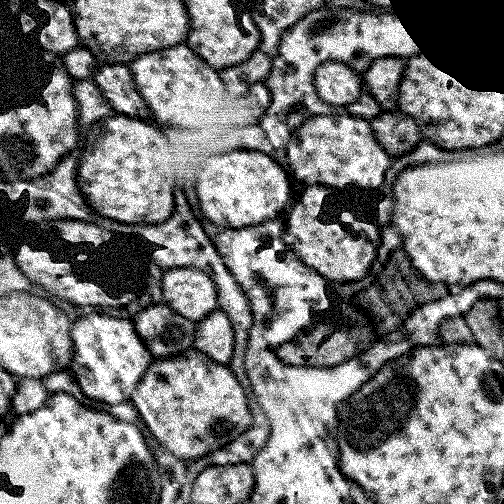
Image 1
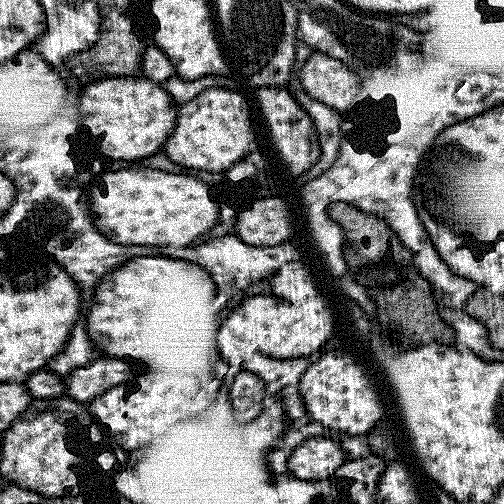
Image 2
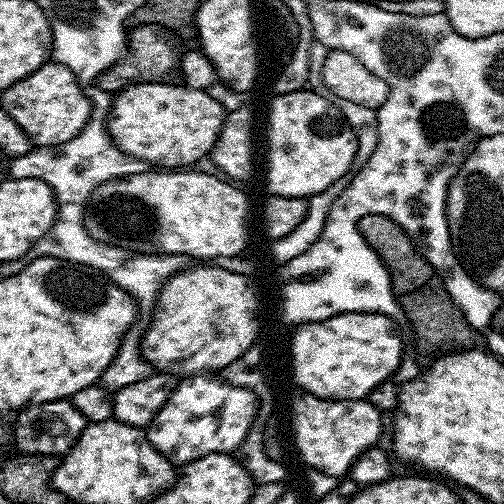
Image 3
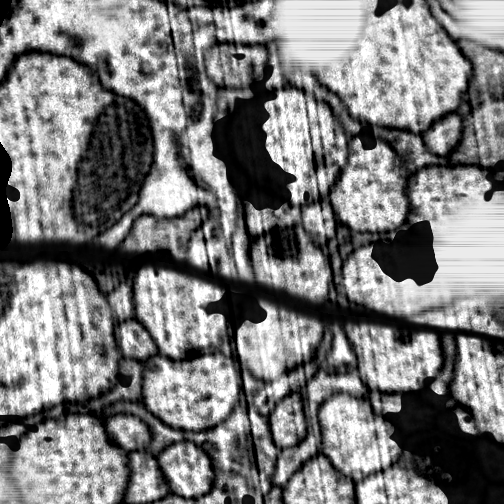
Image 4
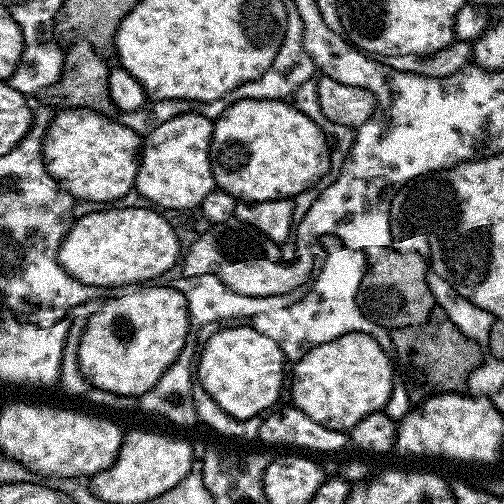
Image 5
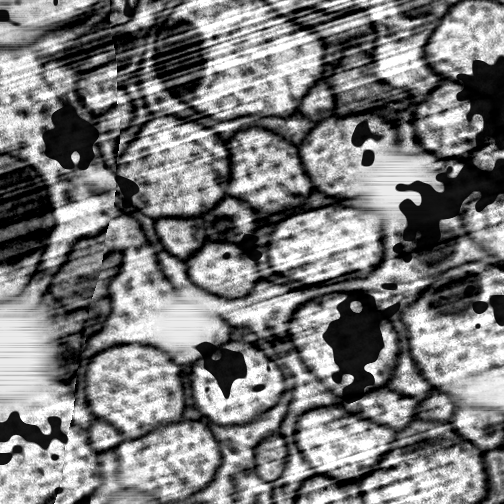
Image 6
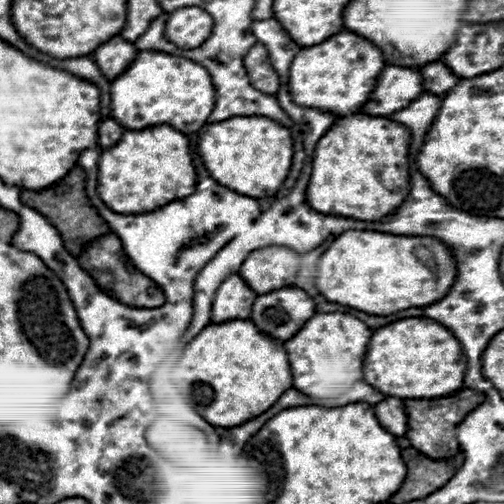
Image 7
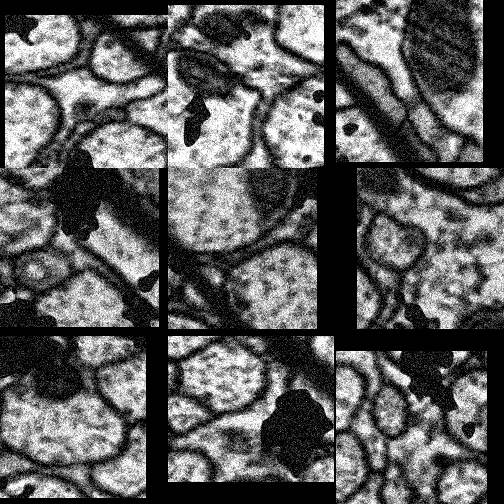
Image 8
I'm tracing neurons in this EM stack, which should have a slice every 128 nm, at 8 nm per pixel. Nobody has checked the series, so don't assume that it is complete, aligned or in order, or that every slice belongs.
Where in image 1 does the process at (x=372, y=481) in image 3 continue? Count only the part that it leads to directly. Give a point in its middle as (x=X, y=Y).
(x=398, y=133)

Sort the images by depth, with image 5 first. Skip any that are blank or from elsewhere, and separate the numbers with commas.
5, 4, 8, 6, 2, 1, 7, 3

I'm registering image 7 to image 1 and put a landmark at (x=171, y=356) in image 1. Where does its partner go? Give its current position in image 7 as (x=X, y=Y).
(x=266, y=340)

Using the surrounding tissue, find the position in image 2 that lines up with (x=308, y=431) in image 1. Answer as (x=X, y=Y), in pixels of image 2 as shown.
(x=397, y=155)

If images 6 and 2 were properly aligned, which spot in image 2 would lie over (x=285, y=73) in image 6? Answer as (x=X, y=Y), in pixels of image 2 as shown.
(x=188, y=29)

